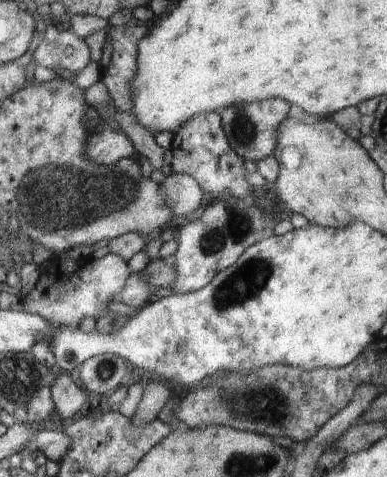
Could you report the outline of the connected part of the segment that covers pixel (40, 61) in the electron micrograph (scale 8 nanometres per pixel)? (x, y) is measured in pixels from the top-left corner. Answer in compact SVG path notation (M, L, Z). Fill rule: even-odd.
M60 26L60 34L54 43L46 39L39 42L33 60L40 67L63 67L78 73L90 63L90 48L83 39L76 37L67 27Z

